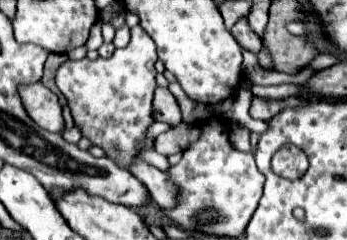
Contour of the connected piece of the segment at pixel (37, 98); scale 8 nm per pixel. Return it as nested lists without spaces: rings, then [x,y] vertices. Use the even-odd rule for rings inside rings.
[[[29,83],[19,87],[19,95],[23,99],[25,111],[39,127],[55,133],[63,131],[61,105],[51,89],[47,89],[43,83]]]

